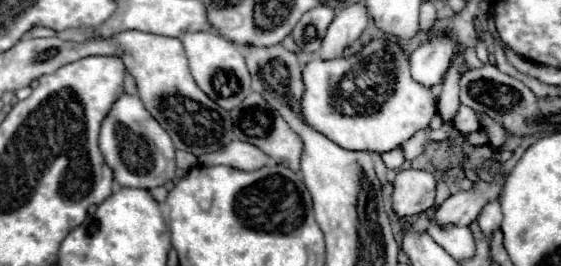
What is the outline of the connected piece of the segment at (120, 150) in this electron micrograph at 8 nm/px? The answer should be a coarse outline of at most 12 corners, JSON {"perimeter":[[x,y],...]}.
{"perimeter":[[121,94],[99,132],[119,186],[175,176],[169,134],[137,94]]}

